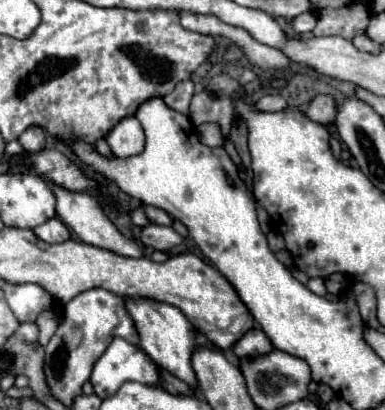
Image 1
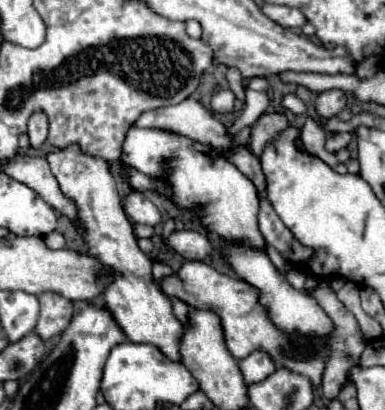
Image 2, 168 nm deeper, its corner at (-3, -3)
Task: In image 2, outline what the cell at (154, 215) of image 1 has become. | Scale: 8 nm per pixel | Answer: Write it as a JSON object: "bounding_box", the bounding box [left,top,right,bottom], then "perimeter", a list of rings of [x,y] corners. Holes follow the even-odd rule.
{"bounding_box":[124,192,162,226],"perimeter":[[[130,192],[124,200],[124,212],[128,214],[128,218],[134,224],[148,224],[148,226],[156,226],[162,222],[158,208],[144,198],[140,192]]]}

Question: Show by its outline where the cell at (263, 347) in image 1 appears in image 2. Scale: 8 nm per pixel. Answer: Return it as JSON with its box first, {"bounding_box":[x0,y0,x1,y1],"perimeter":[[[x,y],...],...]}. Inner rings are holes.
{"bounding_box":[238,350,276,384],"perimeter":[[[254,350],[250,356],[240,360],[238,364],[240,364],[240,370],[244,374],[246,384],[260,382],[260,380],[264,380],[266,376],[270,376],[276,370],[272,358],[266,352],[262,352],[262,350]]]}

